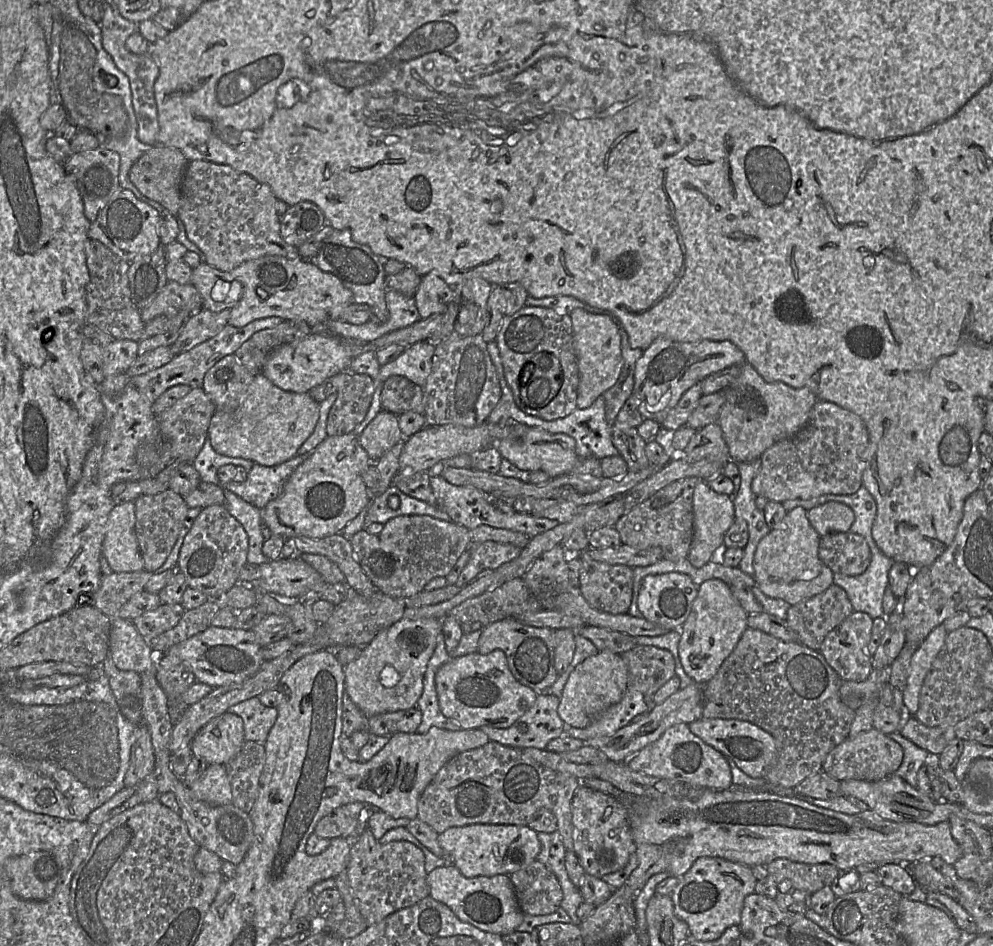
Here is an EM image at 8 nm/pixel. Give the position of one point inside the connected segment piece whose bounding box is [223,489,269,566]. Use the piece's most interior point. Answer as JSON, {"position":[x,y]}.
{"position":[250,518]}

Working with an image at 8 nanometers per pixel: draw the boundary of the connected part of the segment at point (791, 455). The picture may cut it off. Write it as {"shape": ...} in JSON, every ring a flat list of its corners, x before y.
{"shape":[[817,401,804,428,764,451,751,490,755,496,780,503,809,500,822,495,854,494,862,486,863,453,868,444,868,430,857,414,829,401]]}

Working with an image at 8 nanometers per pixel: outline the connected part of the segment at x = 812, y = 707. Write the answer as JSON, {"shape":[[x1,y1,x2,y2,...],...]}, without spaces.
{"shape":[[747,628,717,673,702,686,702,718,742,720,768,732,774,738,776,753,763,778,773,786,793,789,805,778,821,771,828,753,848,738,856,711,841,701,841,681,819,651]]}

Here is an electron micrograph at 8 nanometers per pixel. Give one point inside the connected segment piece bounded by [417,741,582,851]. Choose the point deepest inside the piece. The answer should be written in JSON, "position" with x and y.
{"position":[493,784]}

